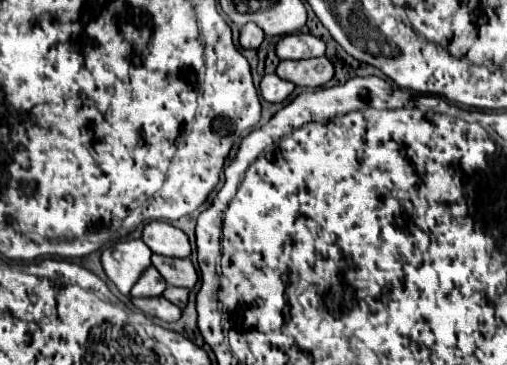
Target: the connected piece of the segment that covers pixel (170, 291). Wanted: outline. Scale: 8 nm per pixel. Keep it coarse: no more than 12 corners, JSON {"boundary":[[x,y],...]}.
{"boundary":[[171,287],[163,291],[163,297],[185,309],[189,289]]}

